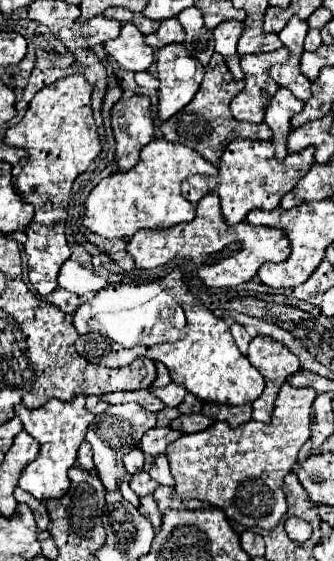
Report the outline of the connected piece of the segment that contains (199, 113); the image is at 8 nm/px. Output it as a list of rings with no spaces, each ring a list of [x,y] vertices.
[[[213,54],[207,70],[205,70],[205,78],[201,82],[199,92],[195,94],[195,98],[175,116],[171,116],[167,122],[161,124],[163,136],[169,142],[181,142],[193,150],[197,150],[205,160],[209,160],[211,164],[217,164],[223,150],[227,148],[229,142],[233,142],[235,138],[251,138],[251,140],[271,140],[273,132],[267,124],[249,124],[249,122],[239,122],[231,116],[229,110],[229,102],[243,90],[245,82],[243,80],[235,80],[233,74],[229,72],[225,60],[221,54]]]

